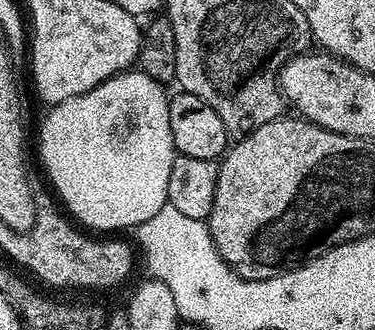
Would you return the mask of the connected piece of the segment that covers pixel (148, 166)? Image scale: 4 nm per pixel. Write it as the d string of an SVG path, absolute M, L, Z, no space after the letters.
M127 70L120 72L118 75L105 80L103 84L98 84L92 90L88 90L83 96L73 96L64 102L53 105L49 109L50 113L42 120L42 129L38 132L38 150L36 152L42 155L42 164L46 167L46 176L54 183L53 191L58 191L57 199L66 203L65 211L73 217L79 225L85 226L87 229L99 228L99 233L114 234L117 228L137 229L139 224L148 222L148 218L152 218L152 214L156 214L156 210L160 210L167 204L166 195L168 194L168 174L172 174L172 162L175 158L174 143L172 142L172 126L170 125L170 96L167 89L159 82L154 80L148 74L144 74L140 70Z

